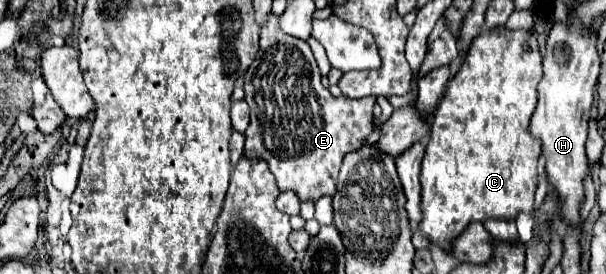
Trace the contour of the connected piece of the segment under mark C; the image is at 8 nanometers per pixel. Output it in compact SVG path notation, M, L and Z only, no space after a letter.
M499 27L499 29L487 29L483 33L479 33L479 37L475 37L475 41L471 41L471 49L467 49L463 63L459 67L459 71L449 79L447 91L443 95L443 99L439 101L439 107L431 119L431 139L427 143L425 149L425 157L423 157L423 165L421 165L421 209L423 209L423 221L419 225L419 231L423 235L427 235L433 243L441 245L445 251L449 251L451 241L463 233L463 229L471 223L471 221L485 221L485 219L515 219L521 211L533 211L533 195L537 189L537 161L539 161L539 141L535 141L535 137L531 137L529 131L529 121L531 121L531 113L535 111L537 105L537 83L541 81L541 53L539 53L539 45L537 45L537 33L535 29L517 29L517 31L509 31L507 27Z

